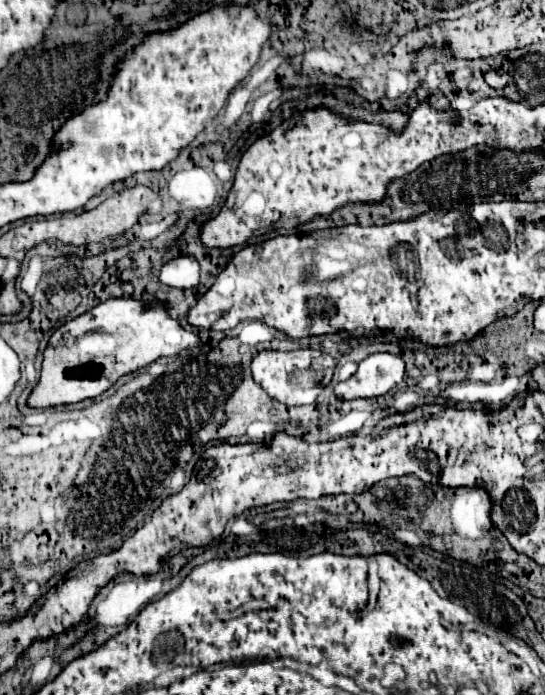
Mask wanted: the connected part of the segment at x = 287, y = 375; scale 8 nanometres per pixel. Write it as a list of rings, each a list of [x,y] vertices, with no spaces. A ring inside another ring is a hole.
[[[298,349],[298,351],[260,351],[252,361],[252,375],[256,383],[274,399],[286,405],[306,405],[314,403],[320,391],[330,383],[336,369],[336,361],[318,349]]]

